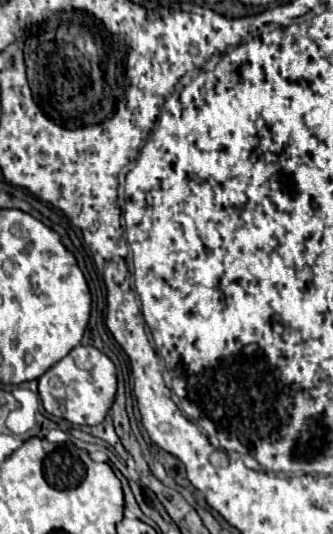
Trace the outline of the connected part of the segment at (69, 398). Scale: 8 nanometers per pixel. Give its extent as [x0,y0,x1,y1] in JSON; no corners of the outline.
[39,345,117,425]

